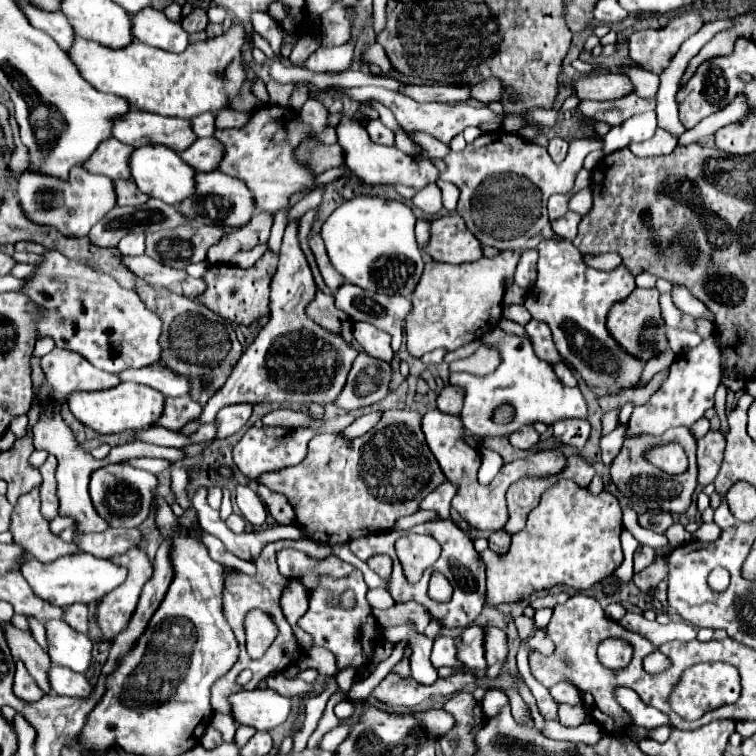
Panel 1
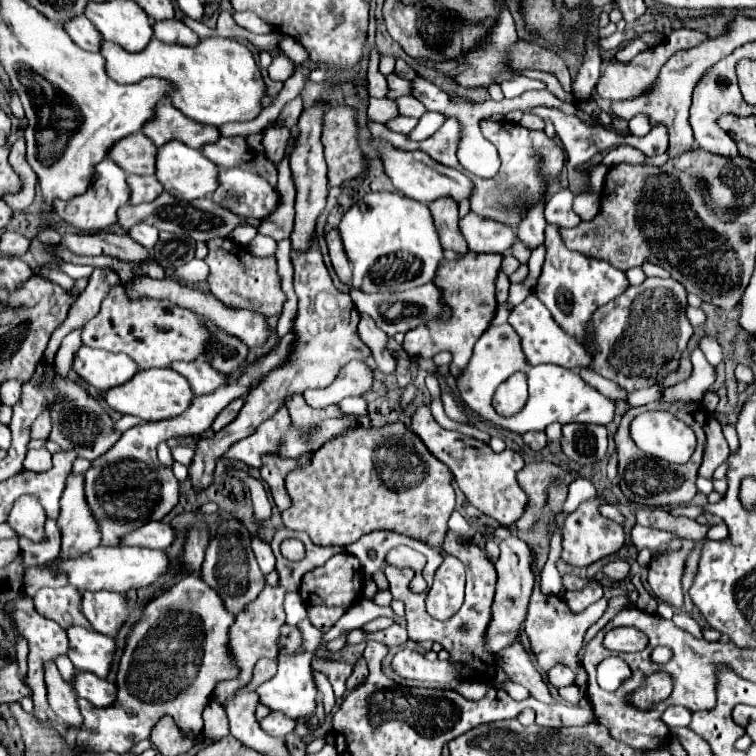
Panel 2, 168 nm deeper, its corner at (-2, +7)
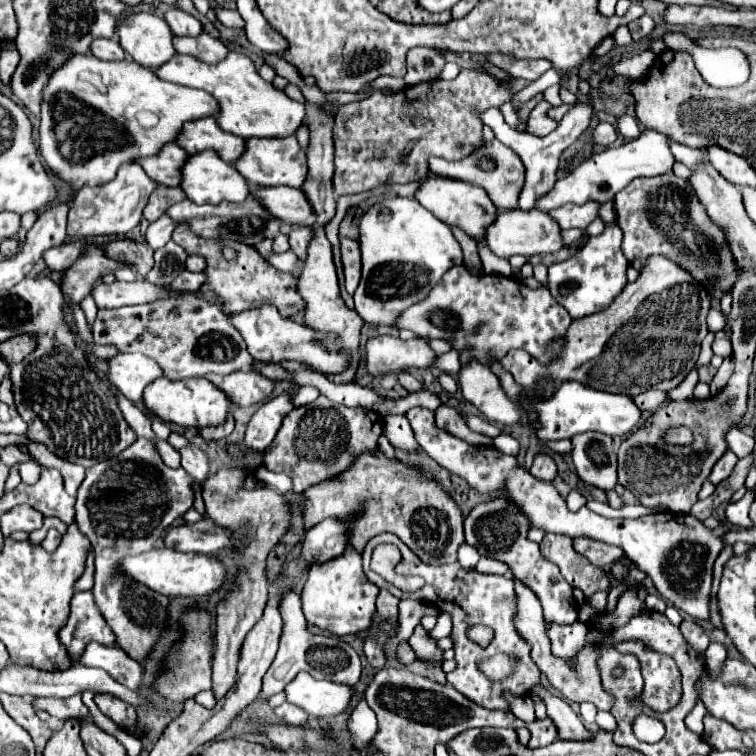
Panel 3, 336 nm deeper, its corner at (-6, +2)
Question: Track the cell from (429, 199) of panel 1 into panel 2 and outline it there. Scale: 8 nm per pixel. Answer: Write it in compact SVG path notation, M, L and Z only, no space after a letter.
M450 198L432 200L430 214L434 220L434 226L438 226L438 238L444 250L454 250L458 254L466 254L466 244L458 234L458 204Z

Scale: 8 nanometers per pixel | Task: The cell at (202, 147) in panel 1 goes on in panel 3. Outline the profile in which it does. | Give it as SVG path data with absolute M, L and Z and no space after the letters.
M296 137L286 139L248 139L246 153L236 161L238 171L248 179L250 185L258 187L276 187L276 185L288 185L288 187L302 187L308 175L306 165L306 153L300 149Z

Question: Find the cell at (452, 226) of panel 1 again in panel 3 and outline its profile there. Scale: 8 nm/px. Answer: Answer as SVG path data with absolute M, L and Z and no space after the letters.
M510 209L510 211L498 211L498 219L494 225L488 227L486 231L486 241L492 253L496 253L498 257L512 257L512 255L524 255L524 257L532 257L538 253L556 253L560 249L564 249L564 241L562 241L562 229L560 225L542 211L522 211L522 209Z

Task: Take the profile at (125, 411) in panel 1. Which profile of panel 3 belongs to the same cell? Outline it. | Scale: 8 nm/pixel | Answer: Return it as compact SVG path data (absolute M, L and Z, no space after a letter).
M160 377L146 387L144 403L162 421L176 423L182 427L206 427L206 425L218 427L226 423L226 415L234 405L234 401L230 401L230 397L222 389L212 385L208 379L170 381L168 377Z

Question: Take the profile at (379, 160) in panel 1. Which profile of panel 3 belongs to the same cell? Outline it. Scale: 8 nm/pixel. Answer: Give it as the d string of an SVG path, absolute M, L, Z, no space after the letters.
M432 173L428 175L428 179L422 183L422 187L416 193L416 199L428 209L432 211L440 221L444 221L450 227L458 227L462 231L466 231L476 243L486 245L486 229L490 227L490 223L494 223L496 211L494 203L490 201L490 197L486 195L484 189L470 185L466 181L458 181L458 179L446 179L446 177L434 177Z

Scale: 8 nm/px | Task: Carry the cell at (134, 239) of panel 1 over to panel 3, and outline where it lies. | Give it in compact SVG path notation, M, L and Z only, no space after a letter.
M162 215L158 221L150 223L146 229L146 241L152 249L160 249L172 239L172 231L176 229L176 221L172 221L168 215Z

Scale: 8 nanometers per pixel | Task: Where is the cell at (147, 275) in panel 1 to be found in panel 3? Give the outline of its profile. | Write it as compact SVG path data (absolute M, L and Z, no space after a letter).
M72 241L72 243L66 243L62 247L48 249L44 253L44 261L46 261L50 271L60 271L62 273L76 261L76 257L82 253L82 247L84 247L84 243Z

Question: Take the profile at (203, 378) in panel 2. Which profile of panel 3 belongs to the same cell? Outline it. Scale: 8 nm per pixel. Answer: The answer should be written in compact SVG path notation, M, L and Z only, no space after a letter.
M236 371L230 375L210 375L208 377L216 387L226 391L232 401L236 401L240 407L252 407L270 397L274 391L274 379L264 377L258 371Z

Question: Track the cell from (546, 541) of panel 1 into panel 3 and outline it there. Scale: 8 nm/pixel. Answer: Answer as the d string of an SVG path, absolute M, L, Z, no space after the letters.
M574 539L574 549L590 559L596 567L608 567L614 565L622 557L622 549L616 549L614 545L606 545L592 539Z

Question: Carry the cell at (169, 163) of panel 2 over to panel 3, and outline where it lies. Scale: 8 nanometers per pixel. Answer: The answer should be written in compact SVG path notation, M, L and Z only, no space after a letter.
M214 149L210 151L202 151L198 155L192 155L186 165L182 167L182 189L186 193L186 197L190 201L194 201L196 205L218 205L222 201L228 203L242 203L244 199L248 199L250 189L246 179L238 173L238 169L226 161L222 161L218 157L218 153L214 153Z

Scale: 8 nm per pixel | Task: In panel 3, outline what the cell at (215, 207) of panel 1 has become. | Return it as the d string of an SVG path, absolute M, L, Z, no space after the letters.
M262 187L258 191L258 199L264 207L276 215L284 223L292 225L306 225L312 221L314 209L302 189L292 187Z

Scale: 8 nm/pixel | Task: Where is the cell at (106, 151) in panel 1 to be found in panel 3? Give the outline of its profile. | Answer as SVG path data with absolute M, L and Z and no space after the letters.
M170 143L160 151L160 155L138 159L138 163L144 167L150 179L158 181L160 185L178 187L182 181L182 165L186 163L186 157L190 155L180 145Z

